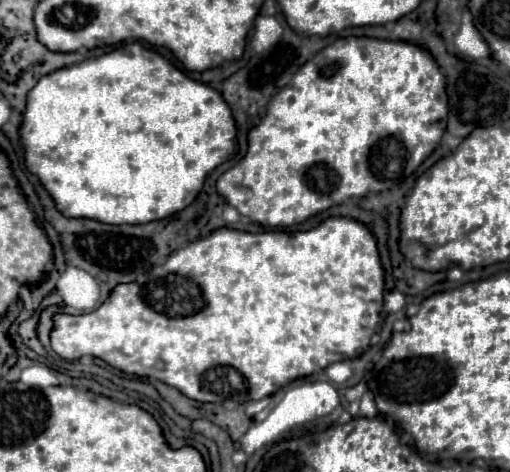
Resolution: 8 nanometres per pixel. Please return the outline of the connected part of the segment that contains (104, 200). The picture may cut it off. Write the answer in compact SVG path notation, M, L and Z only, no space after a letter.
M132 42L40 78L28 92L20 136L28 170L40 178L60 212L106 224L146 224L196 200L206 176L234 154L236 122L212 86L188 78L164 56Z

